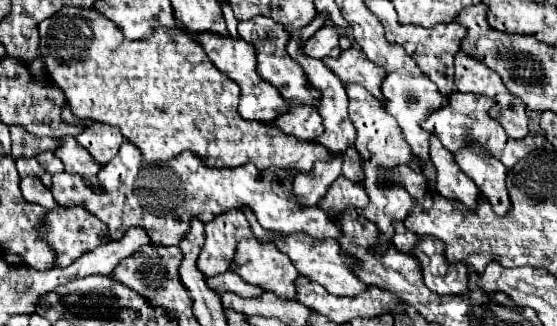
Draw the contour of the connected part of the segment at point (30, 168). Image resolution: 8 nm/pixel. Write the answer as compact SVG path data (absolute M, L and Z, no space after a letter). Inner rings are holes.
M19 158L16 162L16 168L21 178L28 175L36 176L41 179L48 190L51 190L51 175L40 166L35 158Z

